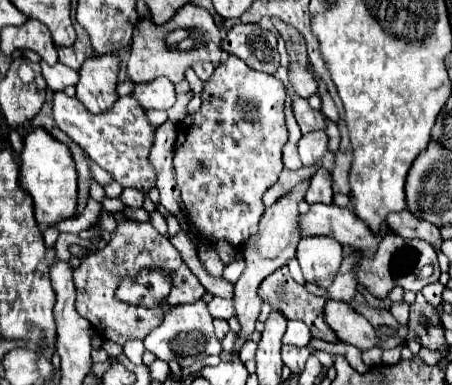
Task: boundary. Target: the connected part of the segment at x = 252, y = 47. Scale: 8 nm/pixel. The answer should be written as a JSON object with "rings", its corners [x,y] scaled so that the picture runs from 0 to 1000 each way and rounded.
{"rings":[[[527,60],[504,81],[491,127],[540,153],[553,174],[580,190],[611,190],[619,174],[619,138],[611,127],[611,91],[566,60]]]}

